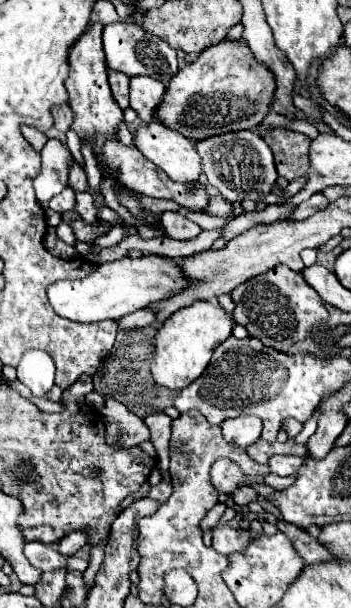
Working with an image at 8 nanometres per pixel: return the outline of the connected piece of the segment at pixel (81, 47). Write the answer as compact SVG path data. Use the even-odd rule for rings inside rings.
M94 24L88 32L84 32L78 38L78 42L70 48L68 64L70 64L70 76L66 80L66 90L68 90L68 104L74 114L70 128L80 136L80 142L86 142L86 140L92 142L92 150L98 160L102 178L110 178L116 182L116 170L104 164L102 146L108 140L118 140L118 126L124 122L124 114L120 106L116 104L116 100L112 98L112 92L108 86L106 62L104 62L104 50L102 50L102 24Z

